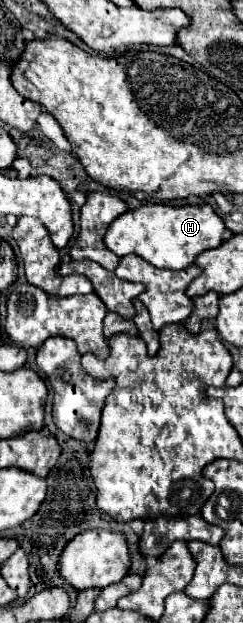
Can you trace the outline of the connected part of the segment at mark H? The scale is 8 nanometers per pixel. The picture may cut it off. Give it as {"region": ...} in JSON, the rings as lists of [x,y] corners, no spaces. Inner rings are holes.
{"region":[[[143,204],[135,210],[123,212],[115,218],[105,232],[105,246],[119,258],[127,254],[137,254],[153,266],[183,270],[193,264],[195,256],[203,250],[217,248],[225,232],[223,220],[209,206],[167,206],[167,204]]]}

